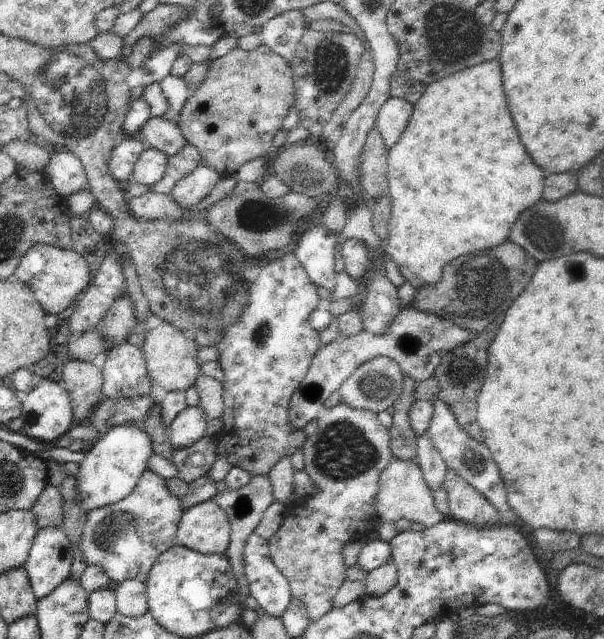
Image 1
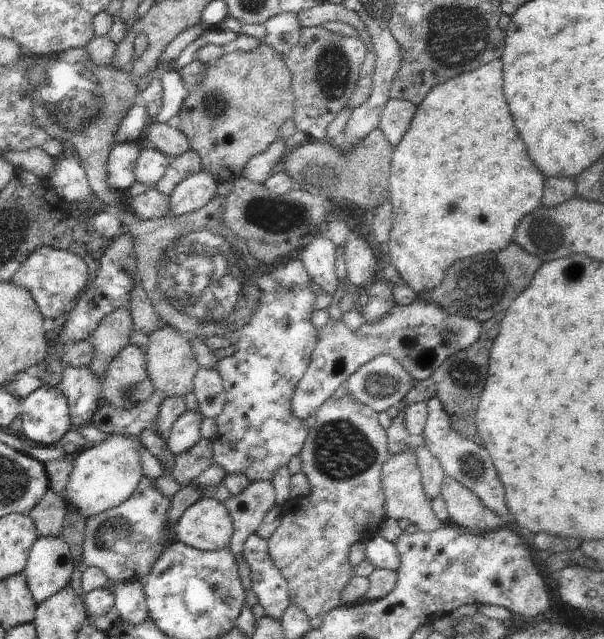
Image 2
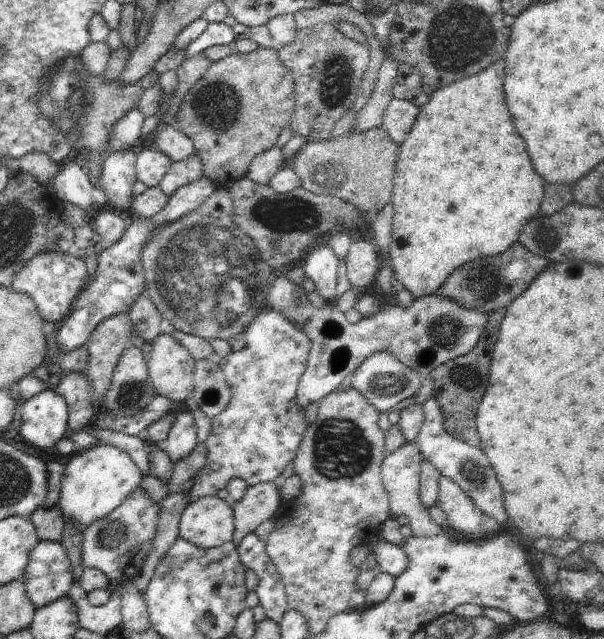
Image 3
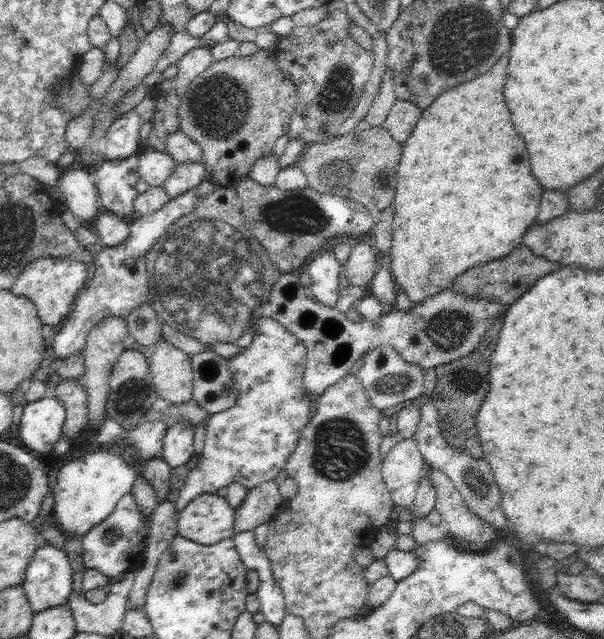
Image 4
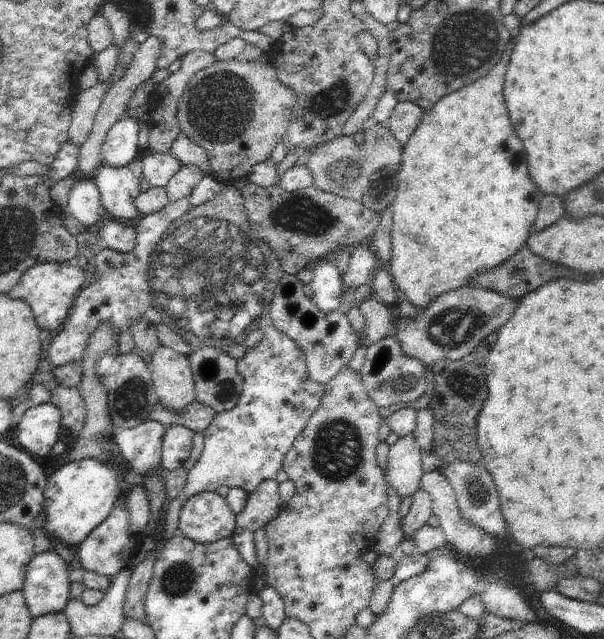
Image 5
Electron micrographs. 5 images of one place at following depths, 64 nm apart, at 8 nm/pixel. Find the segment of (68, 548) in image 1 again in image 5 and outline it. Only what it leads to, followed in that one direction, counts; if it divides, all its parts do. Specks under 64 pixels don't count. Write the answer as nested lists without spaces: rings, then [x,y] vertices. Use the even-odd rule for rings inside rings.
[[[54,550],[41,552],[35,555],[28,564],[22,594],[26,600],[26,606],[32,614],[32,619],[38,616],[50,614],[50,612],[63,612],[70,600],[70,570],[64,558]]]

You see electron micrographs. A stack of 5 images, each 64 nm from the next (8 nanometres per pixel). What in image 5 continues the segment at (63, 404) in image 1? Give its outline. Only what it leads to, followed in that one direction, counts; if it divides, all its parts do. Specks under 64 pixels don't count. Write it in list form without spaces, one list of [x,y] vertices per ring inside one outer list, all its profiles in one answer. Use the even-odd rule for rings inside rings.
[[[51,401],[28,408],[24,412],[16,434],[24,451],[36,457],[45,457],[59,441],[62,412]]]

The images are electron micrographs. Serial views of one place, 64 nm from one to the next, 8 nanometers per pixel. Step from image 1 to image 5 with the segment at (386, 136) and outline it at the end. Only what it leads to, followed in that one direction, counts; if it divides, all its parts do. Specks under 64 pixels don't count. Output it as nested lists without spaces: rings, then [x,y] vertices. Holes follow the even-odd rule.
[[[398,102],[384,124],[403,146],[420,123],[425,110],[410,102]]]

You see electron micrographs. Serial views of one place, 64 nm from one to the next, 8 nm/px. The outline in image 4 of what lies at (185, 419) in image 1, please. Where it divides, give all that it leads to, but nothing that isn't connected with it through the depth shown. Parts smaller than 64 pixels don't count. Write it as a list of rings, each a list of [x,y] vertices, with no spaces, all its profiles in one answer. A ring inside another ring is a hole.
[[[178,422],[168,429],[163,440],[161,457],[174,469],[187,464],[195,454],[195,427],[188,422]]]

